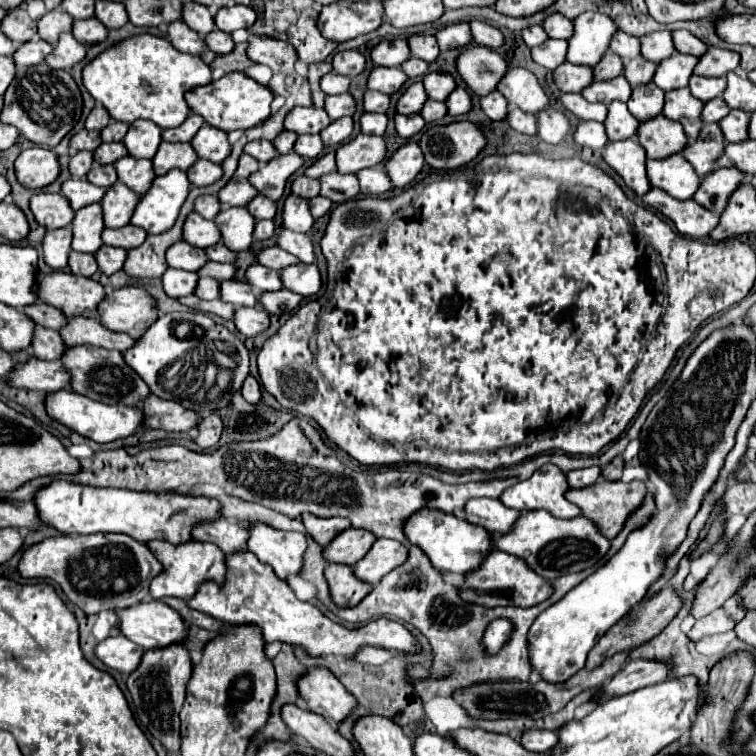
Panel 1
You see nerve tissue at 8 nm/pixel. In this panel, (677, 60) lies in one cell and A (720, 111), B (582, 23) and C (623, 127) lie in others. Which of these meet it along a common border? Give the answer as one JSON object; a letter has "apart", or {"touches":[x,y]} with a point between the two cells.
{"A":"apart","B":"apart","C":"apart"}

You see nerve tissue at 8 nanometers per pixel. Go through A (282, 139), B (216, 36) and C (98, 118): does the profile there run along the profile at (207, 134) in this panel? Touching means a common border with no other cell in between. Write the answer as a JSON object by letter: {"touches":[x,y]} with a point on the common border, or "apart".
{"A":"apart","B":"apart","C":"apart"}

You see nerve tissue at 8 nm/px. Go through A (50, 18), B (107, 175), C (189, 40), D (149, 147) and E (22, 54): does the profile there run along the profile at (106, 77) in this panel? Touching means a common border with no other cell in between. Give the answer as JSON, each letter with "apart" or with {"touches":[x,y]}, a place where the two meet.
{"A":"apart","B":"apart","C":{"touches":[179,50]},"D":{"touches":[147,119]},"E":"apart"}

